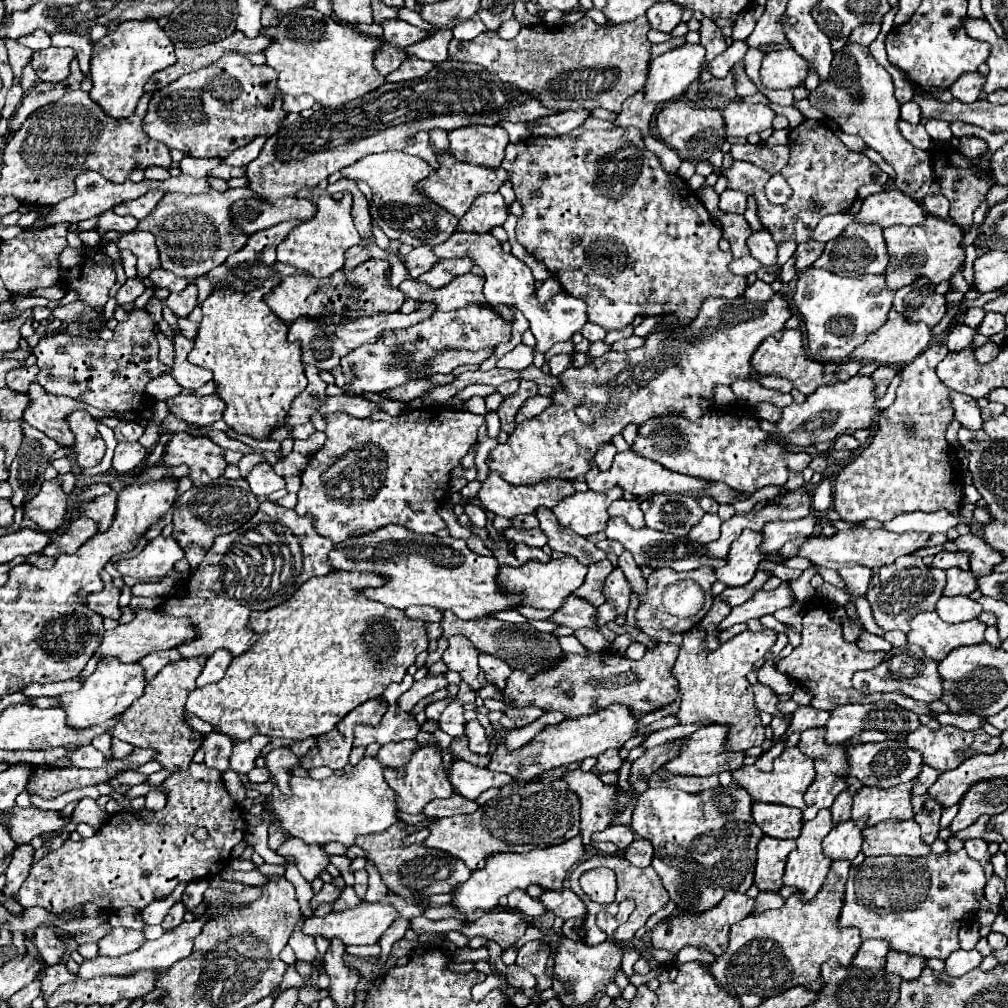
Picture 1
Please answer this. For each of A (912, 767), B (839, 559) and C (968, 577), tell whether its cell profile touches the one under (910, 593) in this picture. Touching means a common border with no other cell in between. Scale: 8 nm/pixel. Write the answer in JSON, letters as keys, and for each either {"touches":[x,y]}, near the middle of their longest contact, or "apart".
{"A":"apart","B":{"touches":[896,559]},"C":{"touches":[945,582]}}

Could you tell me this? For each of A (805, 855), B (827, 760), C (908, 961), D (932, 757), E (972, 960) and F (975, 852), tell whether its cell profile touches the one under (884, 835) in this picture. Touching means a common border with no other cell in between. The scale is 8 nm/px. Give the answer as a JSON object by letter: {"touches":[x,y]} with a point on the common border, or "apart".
{"A":"apart","B":"apart","C":"apart","D":"apart","E":"apart","F":"apart"}

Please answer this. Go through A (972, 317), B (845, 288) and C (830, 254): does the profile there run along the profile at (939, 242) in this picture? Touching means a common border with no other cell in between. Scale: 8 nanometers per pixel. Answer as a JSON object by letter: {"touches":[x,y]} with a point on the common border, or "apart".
{"A":"apart","B":{"touches":[886,284]},"C":{"touches":[886,249]}}

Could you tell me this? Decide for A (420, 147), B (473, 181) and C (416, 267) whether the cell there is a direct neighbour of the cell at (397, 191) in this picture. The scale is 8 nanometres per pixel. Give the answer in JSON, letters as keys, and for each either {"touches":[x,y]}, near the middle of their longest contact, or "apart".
{"A":{"touches":[418,156]},"B":{"touches":[429,199]},"C":{"touches":[422,245]}}

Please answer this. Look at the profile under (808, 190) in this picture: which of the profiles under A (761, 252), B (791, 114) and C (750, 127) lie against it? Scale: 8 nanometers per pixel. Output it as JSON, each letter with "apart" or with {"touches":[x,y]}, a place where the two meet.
{"A":{"touches":[771,236]},"B":{"touches":[798,124]},"C":"apart"}

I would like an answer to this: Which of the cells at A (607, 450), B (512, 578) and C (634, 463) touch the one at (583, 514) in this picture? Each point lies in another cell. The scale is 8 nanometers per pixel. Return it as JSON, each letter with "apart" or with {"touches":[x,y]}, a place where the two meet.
{"A":"apart","B":"apart","C":{"touches":[607,490]}}

